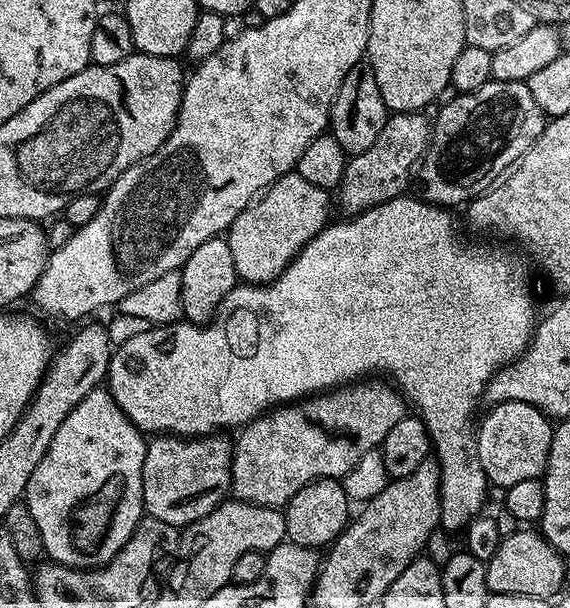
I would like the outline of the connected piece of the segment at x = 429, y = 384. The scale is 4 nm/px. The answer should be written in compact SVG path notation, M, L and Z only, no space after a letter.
M402 197L400 199L392 199L387 201L383 205L378 207L372 207L370 211L364 211L362 215L356 217L342 218L342 223L336 223L336 221L330 222L322 231L317 234L311 241L307 241L307 245L298 253L293 260L287 265L287 269L283 269L283 273L278 279L273 279L269 283L263 283L260 285L238 285L231 289L231 293L227 293L225 300L219 305L217 314L209 320L208 323L196 324L188 321L178 321L176 323L163 323L160 325L153 325L149 331L141 332L137 337L131 338L125 344L118 346L116 350L112 352L109 360L109 373L107 376L107 390L111 393L111 397L119 405L119 409L123 409L123 413L132 423L137 427L138 431L142 433L148 433L150 436L156 437L158 435L180 435L182 437L200 437L203 435L212 435L220 432L221 427L234 427L234 429L240 429L246 427L249 423L252 423L254 419L258 419L259 416L264 415L266 411L272 411L273 408L282 405L288 405L290 403L296 403L306 397L316 397L322 393L328 393L336 388L344 387L352 384L354 381L364 380L366 377L384 377L386 380L392 381L398 392L403 396L406 404L410 408L415 409L415 414L418 419L423 421L423 425L427 429L429 434L429 441L432 450L435 452L435 458L437 465L441 469L441 521L439 524L440 530L445 531L457 531L460 532L465 528L471 520L476 519L478 515L482 514L483 508L481 507L485 503L485 487L487 488L487 480L483 473L483 465L479 465L479 457L477 456L477 440L475 438L475 417L473 419L473 410L477 407L477 402L482 402L485 387L491 381L494 374L501 370L503 367L509 366L514 363L520 355L523 354L525 348L528 347L530 339L533 338L533 332L539 322L539 314L537 315L537 303L533 300L533 287L529 284L529 271L525 268L525 263L517 255L512 255L509 251L504 251L501 247L480 247L477 243L468 243L463 236L457 235L457 231L453 228L453 223L449 219L429 219L435 212L434 204L426 203L424 199L420 197Z

